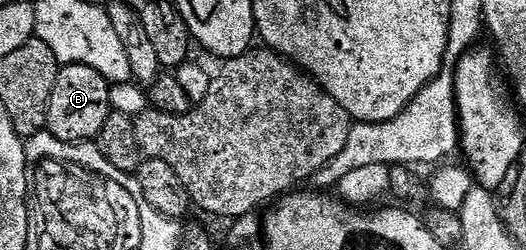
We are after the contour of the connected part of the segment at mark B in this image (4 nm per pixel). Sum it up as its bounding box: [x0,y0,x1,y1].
[46,65,112,142]

